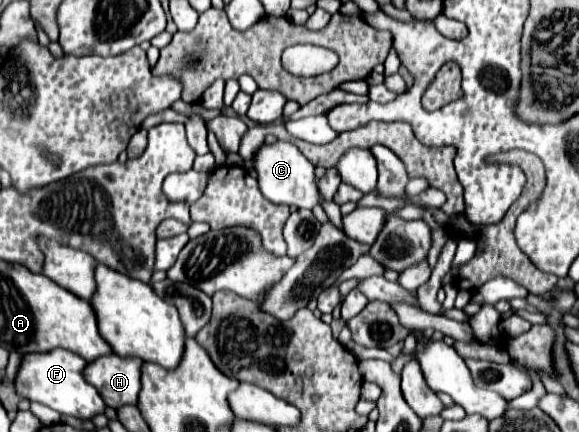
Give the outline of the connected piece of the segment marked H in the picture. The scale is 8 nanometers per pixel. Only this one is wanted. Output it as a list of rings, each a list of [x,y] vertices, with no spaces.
[[[106,354],[88,362],[84,368],[84,380],[90,382],[102,400],[120,408],[124,404],[136,404],[140,394],[140,358],[122,358],[116,354]]]

